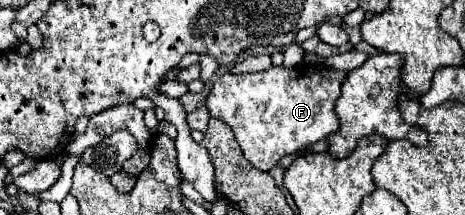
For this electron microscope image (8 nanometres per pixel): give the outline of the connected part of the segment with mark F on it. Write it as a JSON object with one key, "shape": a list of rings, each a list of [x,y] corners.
{"shape":[[[302,63],[295,68],[285,68],[285,66],[273,66],[265,72],[255,72],[255,74],[223,74],[215,86],[211,88],[207,96],[207,108],[209,114],[215,118],[221,118],[227,122],[243,150],[243,156],[259,170],[271,170],[277,166],[277,162],[293,154],[295,150],[307,148],[325,136],[333,134],[339,128],[339,120],[335,116],[335,100],[337,94],[341,94],[341,82],[345,80],[345,72],[331,70],[323,64]]]}

